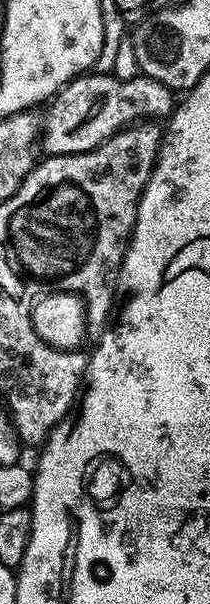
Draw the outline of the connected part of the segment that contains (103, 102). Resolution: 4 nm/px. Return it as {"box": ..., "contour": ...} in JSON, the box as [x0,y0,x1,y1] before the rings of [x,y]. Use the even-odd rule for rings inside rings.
{"box":[42,72,174,155],"contour":[[[112,72],[81,74],[51,99],[48,115],[45,113],[42,118],[42,150],[45,155],[90,152],[120,130],[145,120],[164,120],[171,115],[174,94],[166,84],[143,76],[123,82],[116,76]]]}

